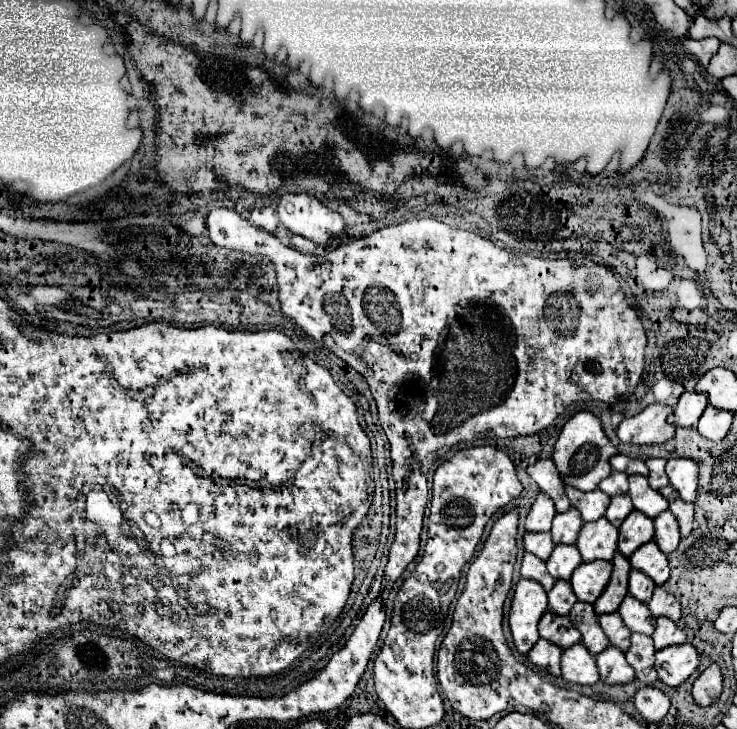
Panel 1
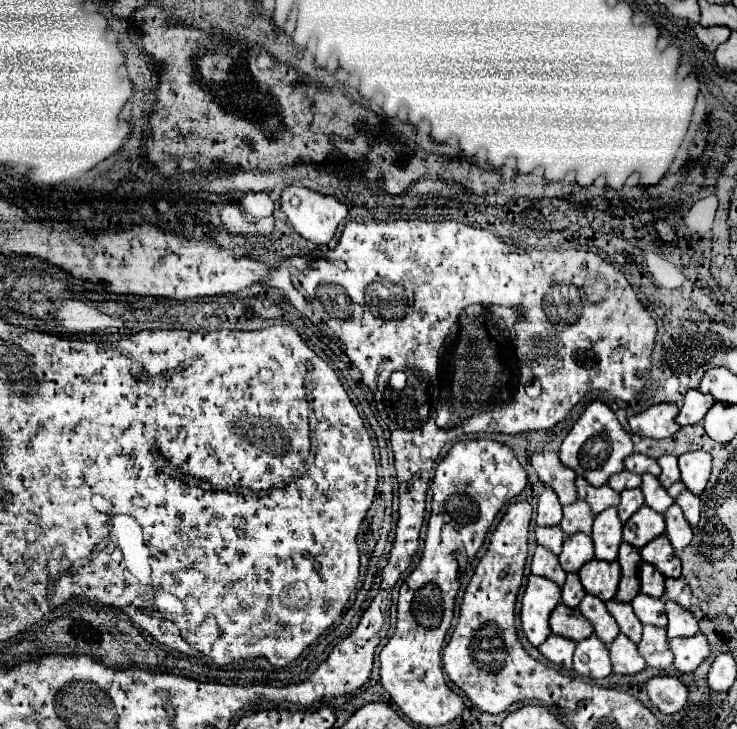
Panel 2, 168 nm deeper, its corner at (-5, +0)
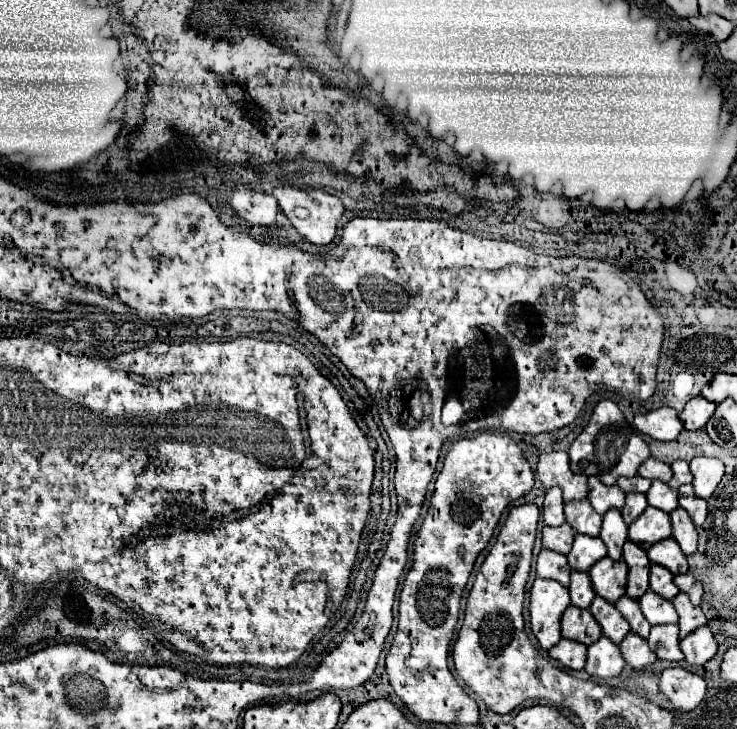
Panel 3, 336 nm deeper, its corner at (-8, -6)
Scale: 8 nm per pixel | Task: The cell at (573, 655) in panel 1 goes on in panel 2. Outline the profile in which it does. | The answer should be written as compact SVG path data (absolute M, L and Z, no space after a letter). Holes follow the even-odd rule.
M596 636L580 640L574 652L574 670L578 676L588 678L606 678L612 672L612 664L608 660L608 646L602 644Z

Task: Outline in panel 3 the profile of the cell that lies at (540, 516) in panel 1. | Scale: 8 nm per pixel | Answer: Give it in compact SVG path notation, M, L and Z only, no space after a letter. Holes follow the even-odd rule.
M549 488L545 494L545 502L543 502L543 520L549 526L559 526L565 522L565 514L563 514L563 498L561 498L561 488Z

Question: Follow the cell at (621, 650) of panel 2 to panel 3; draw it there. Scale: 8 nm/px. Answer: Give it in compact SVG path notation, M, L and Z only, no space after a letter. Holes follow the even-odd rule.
M629 632L625 636L625 640L621 642L621 654L623 654L625 662L633 668L643 668L643 666L649 666L657 660L657 654L649 648L647 640L643 640L635 632Z

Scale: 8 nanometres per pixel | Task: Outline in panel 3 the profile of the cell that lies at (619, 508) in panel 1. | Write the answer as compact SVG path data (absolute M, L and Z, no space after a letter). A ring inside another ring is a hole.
M629 492L629 494L627 494L627 502L625 502L625 506L621 508L621 514L623 514L625 524L633 524L635 518L641 516L645 508L647 508L647 498L645 498L645 494Z

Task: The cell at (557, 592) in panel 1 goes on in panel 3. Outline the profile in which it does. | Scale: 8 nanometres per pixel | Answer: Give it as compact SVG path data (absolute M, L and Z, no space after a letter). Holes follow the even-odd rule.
M571 570L571 584L569 584L569 594L571 594L571 604L577 608L589 608L593 598L597 596L591 584L591 578L587 572Z

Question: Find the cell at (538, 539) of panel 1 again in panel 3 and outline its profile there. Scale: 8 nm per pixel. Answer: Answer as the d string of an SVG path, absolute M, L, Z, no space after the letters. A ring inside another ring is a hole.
M563 522L561 526L543 528L543 546L551 548L555 552L567 554L573 546L573 538L575 538L575 530L567 522Z

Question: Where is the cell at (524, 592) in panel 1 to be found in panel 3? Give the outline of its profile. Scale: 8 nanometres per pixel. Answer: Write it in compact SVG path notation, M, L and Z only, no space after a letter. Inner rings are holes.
M537 578L531 588L531 630L539 644L549 650L561 640L561 614L569 606L569 590L557 580Z

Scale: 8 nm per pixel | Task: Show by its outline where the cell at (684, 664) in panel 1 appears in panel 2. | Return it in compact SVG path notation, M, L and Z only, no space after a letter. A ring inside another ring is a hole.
M700 632L692 638L670 640L670 650L674 654L674 668L678 674L694 672L710 654L706 636Z

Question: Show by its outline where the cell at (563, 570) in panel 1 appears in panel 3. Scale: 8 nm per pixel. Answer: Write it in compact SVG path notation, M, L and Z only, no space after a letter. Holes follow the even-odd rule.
M577 534L575 536L573 548L567 554L569 566L573 570L581 570L581 572L587 572L603 556L607 556L607 548L605 548L603 540L601 538L593 538L593 536L585 536L585 534Z

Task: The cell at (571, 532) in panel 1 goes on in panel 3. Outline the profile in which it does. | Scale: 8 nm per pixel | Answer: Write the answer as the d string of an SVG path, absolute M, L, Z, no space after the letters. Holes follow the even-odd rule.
M573 500L565 504L565 518L575 532L587 536L599 536L601 516L591 508L589 500Z

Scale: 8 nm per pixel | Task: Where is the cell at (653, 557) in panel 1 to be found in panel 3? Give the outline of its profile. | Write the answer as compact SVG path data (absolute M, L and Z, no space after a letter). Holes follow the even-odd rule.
M673 538L653 544L647 550L647 554L649 554L651 562L665 566L671 574L685 574L687 572L687 556L681 552L679 544Z

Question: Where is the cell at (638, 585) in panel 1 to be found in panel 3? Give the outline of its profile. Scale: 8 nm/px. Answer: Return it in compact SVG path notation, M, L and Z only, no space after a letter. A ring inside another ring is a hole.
M659 564L651 566L651 580L649 580L649 584L651 584L653 592L657 592L659 596L663 596L667 600L673 600L679 594L679 588L673 584L673 574L667 568L659 566Z

